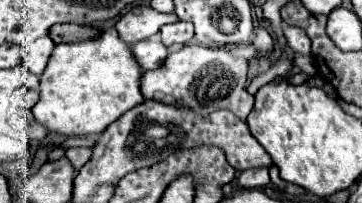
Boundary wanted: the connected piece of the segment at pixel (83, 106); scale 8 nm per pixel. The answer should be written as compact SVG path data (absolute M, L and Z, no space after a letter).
M114 27L104 29L104 35L100 35L94 41L60 43L54 47L54 53L40 77L40 99L34 105L34 117L38 123L42 123L48 129L48 133L56 133L64 137L84 137L84 135L102 133L112 121L116 121L128 109L144 101L140 93L140 75L142 69L136 65L130 47L118 39Z

